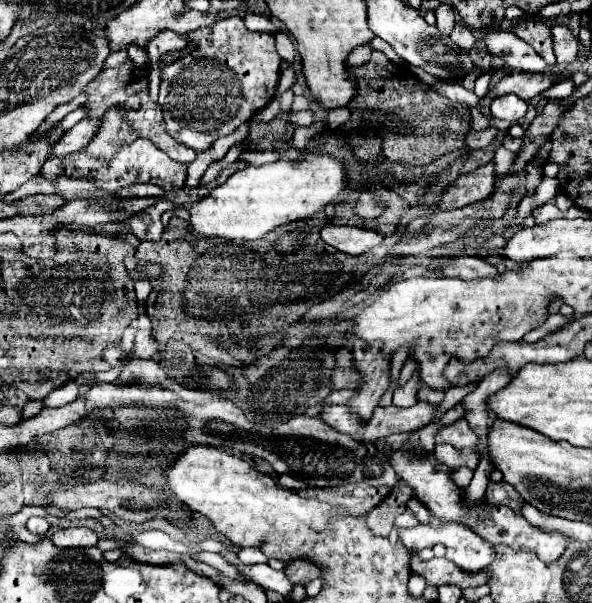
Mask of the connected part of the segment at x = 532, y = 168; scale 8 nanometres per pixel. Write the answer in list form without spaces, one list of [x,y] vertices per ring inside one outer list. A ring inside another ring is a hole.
[[[535,157],[525,165],[525,179],[527,179],[527,195],[533,197],[533,193],[537,191],[541,179],[543,179],[543,165],[547,163],[547,159]]]

